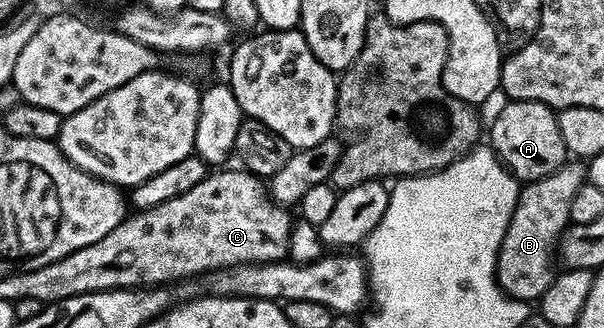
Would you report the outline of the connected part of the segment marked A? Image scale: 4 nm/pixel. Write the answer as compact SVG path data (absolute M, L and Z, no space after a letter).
M507 100L504 103L499 110L499 115L491 122L491 139L489 139L489 145L499 155L499 161L523 184L541 180L554 170L561 169L568 161L569 155L565 148L565 140L561 140L561 128L556 111L540 102Z

